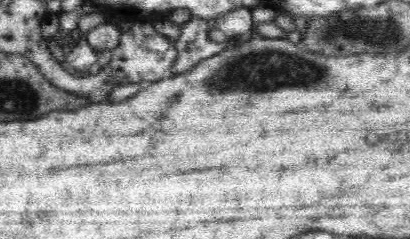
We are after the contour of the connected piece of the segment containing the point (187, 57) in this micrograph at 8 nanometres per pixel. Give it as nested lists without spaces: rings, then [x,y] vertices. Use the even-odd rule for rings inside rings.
[[[191,17],[183,24],[180,37],[175,41],[176,60],[170,71],[170,76],[181,75],[193,69],[203,59],[209,59],[221,53],[226,45],[216,43],[209,38],[209,25],[207,20]]]

